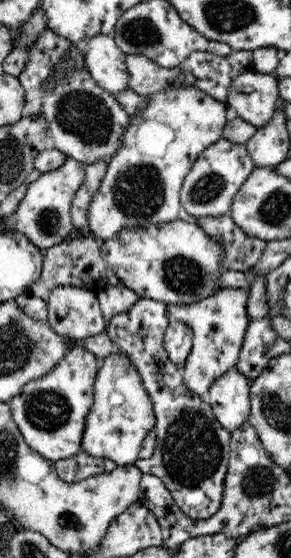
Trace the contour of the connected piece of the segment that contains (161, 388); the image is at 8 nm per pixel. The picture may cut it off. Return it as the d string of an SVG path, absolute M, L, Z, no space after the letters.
M140 298L126 313L111 318L105 329L115 347L132 358L141 384L153 403L156 446L152 456L137 459L135 467L164 481L165 492L180 513L194 520L205 520L221 507L231 432L219 424L204 398L187 392L181 380L181 367L173 363L163 344L167 323L169 316L165 304Z

